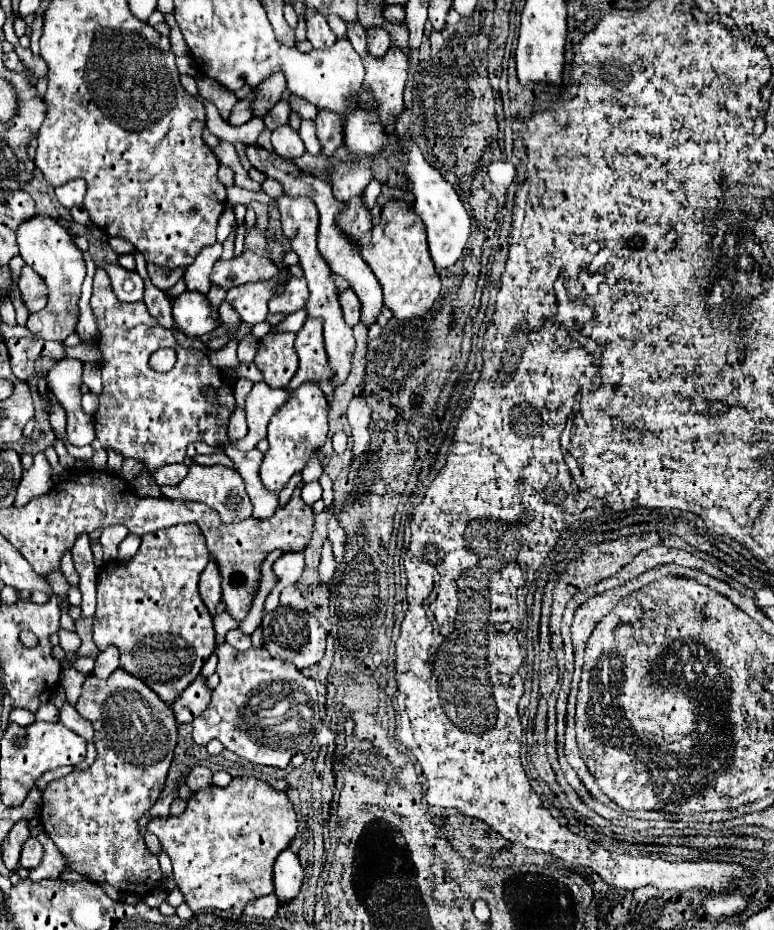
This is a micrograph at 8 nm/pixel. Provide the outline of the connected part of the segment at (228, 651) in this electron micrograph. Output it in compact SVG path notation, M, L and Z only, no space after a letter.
M216 645L218 669L220 675L218 687L212 691L212 701L206 711L192 721L192 737L198 745L206 745L210 739L218 739L228 751L238 757L256 763L256 765L272 765L284 769L296 753L302 753L310 747L316 727L320 723L318 715L318 693L314 687L314 679L302 675L294 665L284 665L284 661L276 661L270 657L266 649L248 649L238 653L230 645Z

